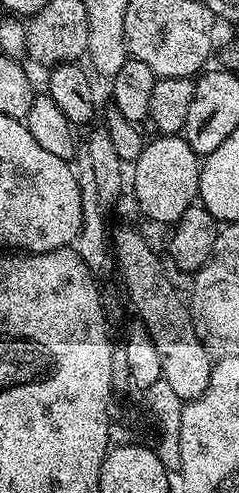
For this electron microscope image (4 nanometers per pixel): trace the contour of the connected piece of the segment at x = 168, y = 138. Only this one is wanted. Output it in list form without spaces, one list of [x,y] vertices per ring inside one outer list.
[[[160,134],[155,137],[157,140],[149,139],[145,143],[142,154],[137,156],[134,161],[134,167],[130,172],[130,188],[136,191],[136,200],[140,203],[140,208],[156,224],[175,225],[176,221],[186,214],[188,207],[197,203],[200,194],[200,166],[201,157],[190,150],[190,146],[184,141],[180,134]]]

